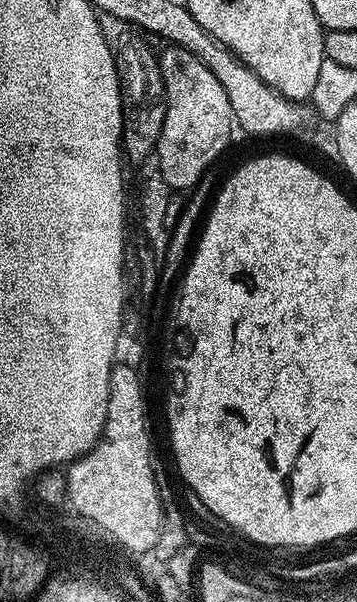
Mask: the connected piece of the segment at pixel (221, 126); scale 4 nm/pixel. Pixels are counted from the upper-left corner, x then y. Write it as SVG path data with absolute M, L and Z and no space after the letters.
M168 47L163 54L159 54L160 74L164 80L164 106L166 115L162 123L162 135L156 144L154 165L157 165L158 174L173 191L185 191L191 185L200 181L200 176L219 159L228 145L228 140L234 133L234 122L230 111L230 99L226 99L226 91L222 91L222 83L210 75L208 68L190 51Z

